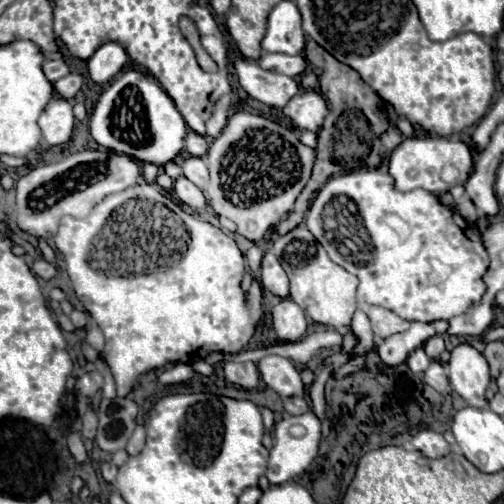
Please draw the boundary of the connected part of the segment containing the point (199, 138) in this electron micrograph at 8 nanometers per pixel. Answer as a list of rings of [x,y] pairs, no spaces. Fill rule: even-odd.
[[[190,131],[186,137],[186,151],[194,157],[204,157],[208,153],[208,145],[210,141],[204,135],[198,135],[194,131]]]

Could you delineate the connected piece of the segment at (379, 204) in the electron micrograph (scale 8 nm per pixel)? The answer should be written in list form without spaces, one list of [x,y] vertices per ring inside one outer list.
[[[386,162],[378,168],[364,167],[354,173],[332,177],[310,205],[306,225],[330,259],[360,279],[358,303],[390,309],[406,321],[448,321],[466,313],[488,289],[482,279],[488,271],[490,257],[478,227],[468,223],[454,209],[442,205],[434,193],[424,189],[400,193],[392,185],[392,177],[388,177]]]

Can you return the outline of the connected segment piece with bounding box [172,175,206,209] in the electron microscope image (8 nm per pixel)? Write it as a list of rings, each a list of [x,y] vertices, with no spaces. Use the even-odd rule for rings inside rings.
[[[184,175],[174,179],[174,191],[172,193],[178,201],[182,201],[182,203],[194,207],[194,209],[202,209],[206,205],[206,199],[204,199],[202,191],[194,183],[190,183]]]

